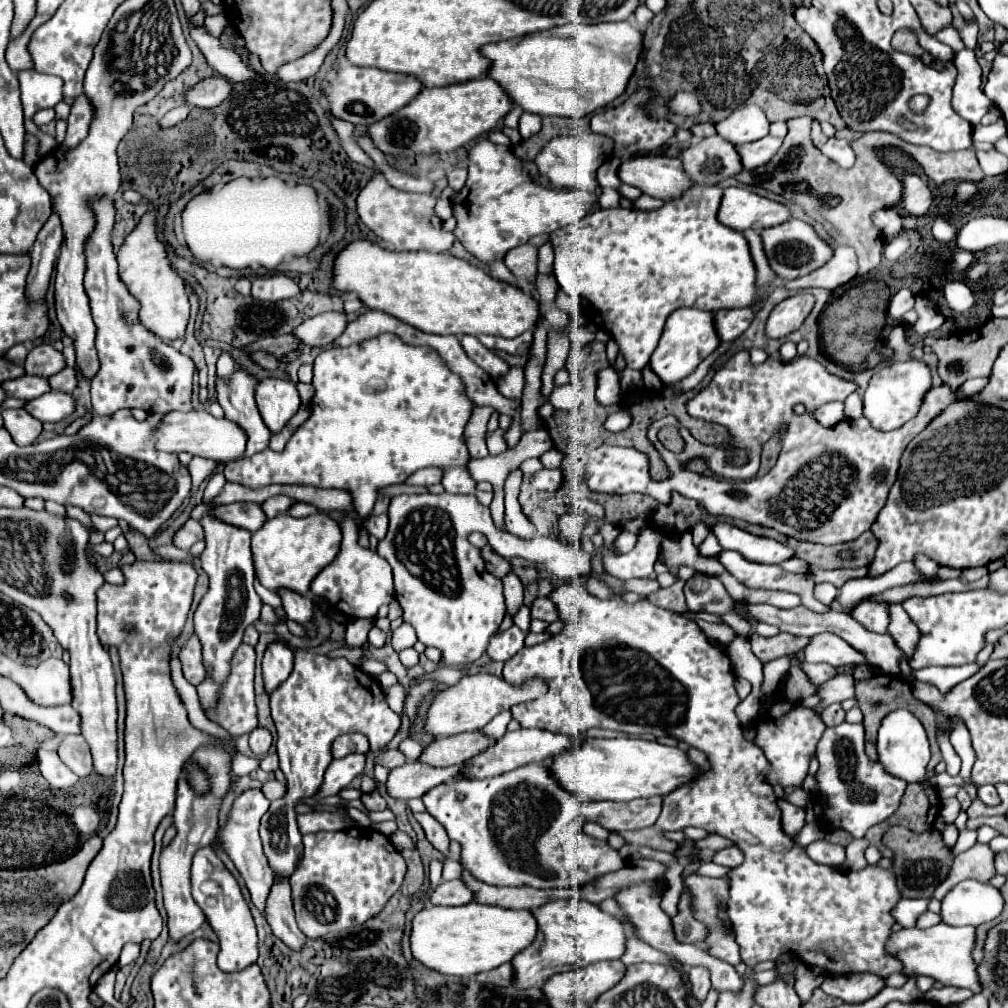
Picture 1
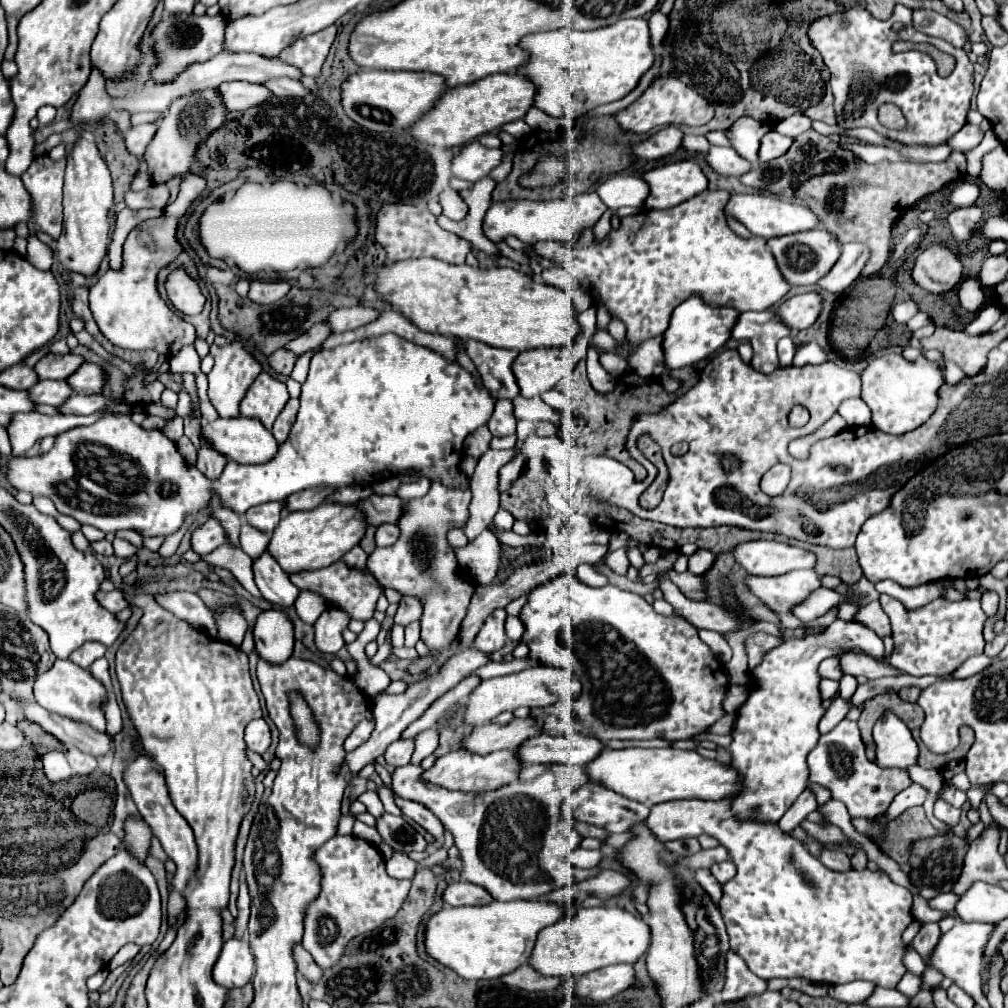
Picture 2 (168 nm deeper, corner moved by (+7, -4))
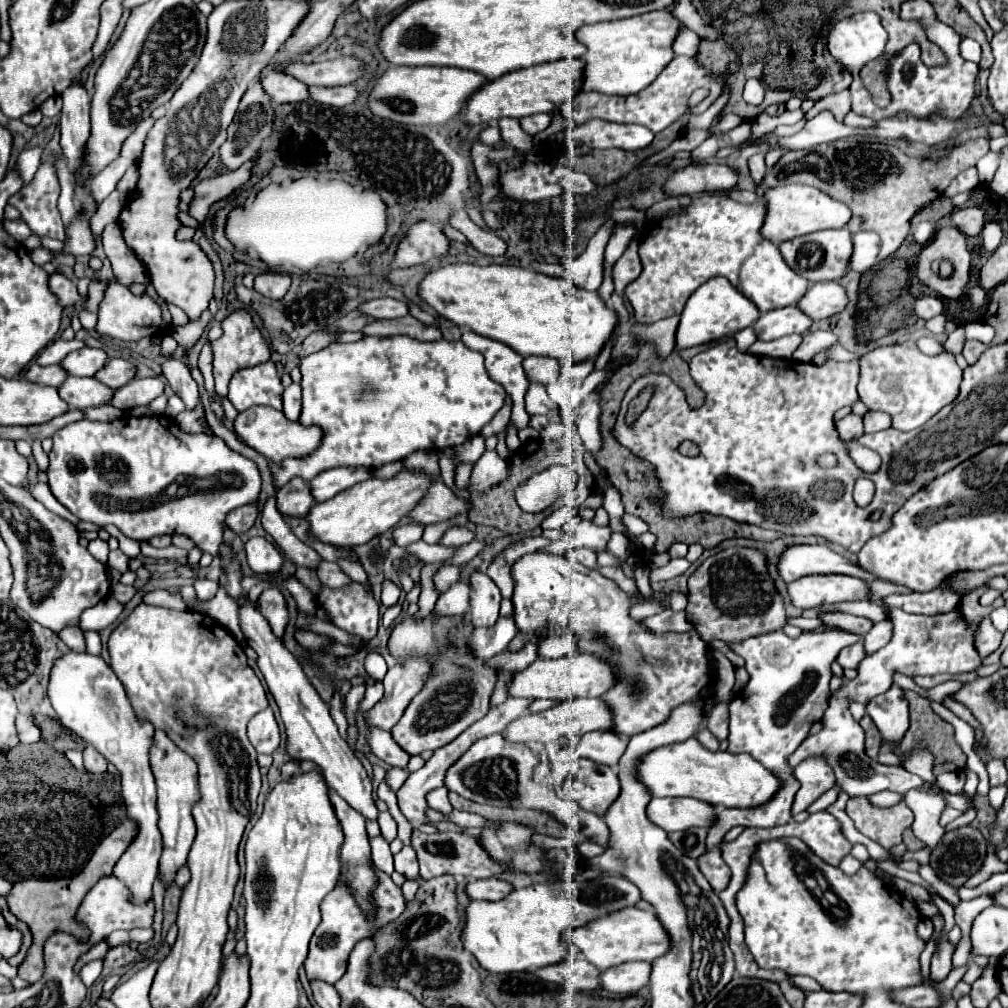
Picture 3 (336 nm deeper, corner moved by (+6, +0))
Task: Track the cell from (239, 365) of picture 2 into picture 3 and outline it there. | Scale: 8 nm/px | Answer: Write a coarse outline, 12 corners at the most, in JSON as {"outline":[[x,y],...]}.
{"outline":[[233,310],[211,342],[213,378],[267,362],[271,350],[247,310]]}

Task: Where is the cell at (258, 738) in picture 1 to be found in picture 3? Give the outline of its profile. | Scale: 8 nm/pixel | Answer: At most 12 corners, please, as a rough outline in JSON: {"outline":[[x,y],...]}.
{"outline":[[271,708],[251,718],[247,736],[259,754],[277,750]]}

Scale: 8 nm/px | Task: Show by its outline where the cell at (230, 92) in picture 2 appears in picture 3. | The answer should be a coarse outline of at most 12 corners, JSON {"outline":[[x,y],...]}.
{"outline":[[279,70],[263,88],[275,104],[311,98],[307,84]]}

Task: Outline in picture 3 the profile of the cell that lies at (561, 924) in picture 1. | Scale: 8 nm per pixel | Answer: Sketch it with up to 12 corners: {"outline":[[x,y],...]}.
{"outline":[[653,912],[593,920],[565,940],[601,972],[671,948]]}

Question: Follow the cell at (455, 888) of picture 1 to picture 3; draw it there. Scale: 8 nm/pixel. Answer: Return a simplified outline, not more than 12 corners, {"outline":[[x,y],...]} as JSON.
{"outline":[[501,878],[471,880],[471,900],[501,900],[513,884]]}

